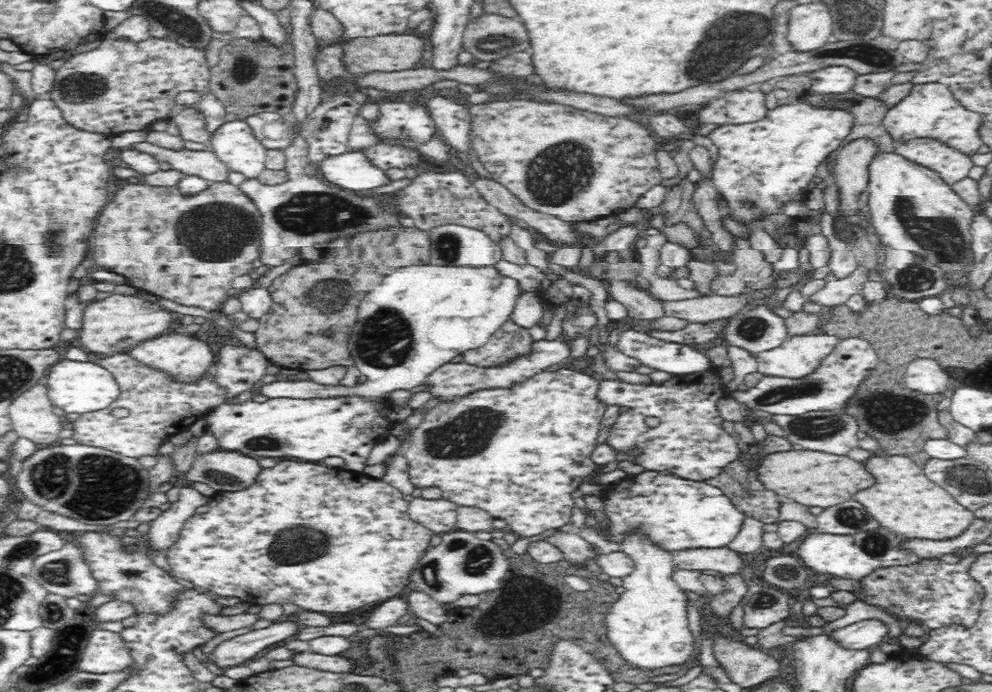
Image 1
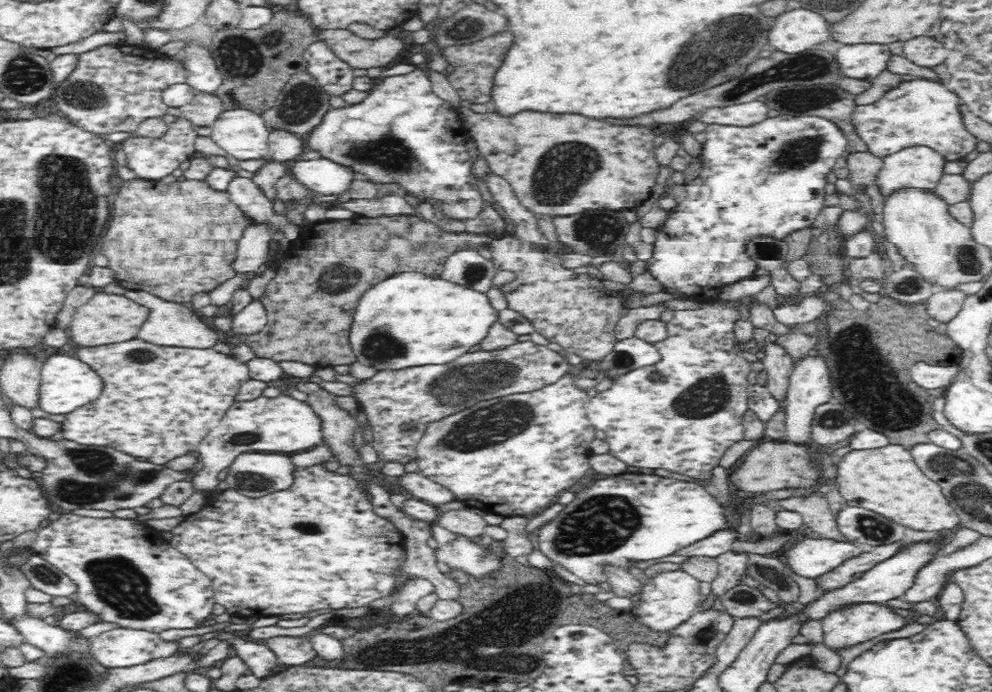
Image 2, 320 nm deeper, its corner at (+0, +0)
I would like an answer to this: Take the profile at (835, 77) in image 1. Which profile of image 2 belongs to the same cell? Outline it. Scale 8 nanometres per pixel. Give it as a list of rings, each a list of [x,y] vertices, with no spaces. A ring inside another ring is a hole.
[[[884,44],[843,45],[833,53],[842,78],[869,81],[885,70],[890,55],[888,45]]]

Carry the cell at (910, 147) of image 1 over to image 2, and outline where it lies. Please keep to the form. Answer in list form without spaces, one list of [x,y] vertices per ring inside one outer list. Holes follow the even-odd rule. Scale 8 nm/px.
[[[924,145],[909,146],[894,154],[889,154],[882,159],[883,166],[880,170],[880,175],[878,175],[878,180],[874,182],[874,185],[878,186],[884,198],[893,190],[898,190],[902,187],[914,187],[932,191],[933,188],[938,186],[938,182],[944,176],[944,166],[946,166],[947,162],[944,155]]]

